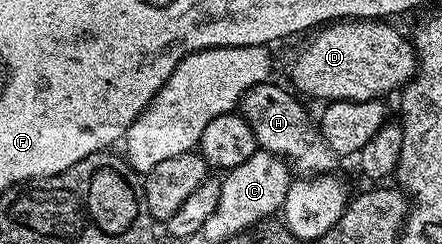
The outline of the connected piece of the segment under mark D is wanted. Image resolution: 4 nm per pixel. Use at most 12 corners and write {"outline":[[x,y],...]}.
{"outline":[[339,20],[305,39],[293,89],[373,102],[416,73],[386,20]]}

